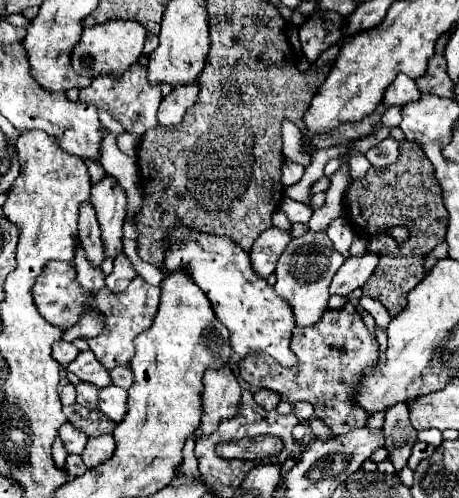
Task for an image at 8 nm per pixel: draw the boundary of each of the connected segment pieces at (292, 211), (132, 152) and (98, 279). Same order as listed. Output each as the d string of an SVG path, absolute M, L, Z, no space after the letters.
M284 196L284 200L282 200L280 208L288 214L288 218L290 218L292 222L302 222L302 224L308 224L308 220L312 218L312 210L310 210L308 206L298 204L298 202L290 200L288 196Z
M128 132L122 133L117 137L117 145L119 149L126 153L128 156L137 156L137 147L139 143L139 138Z
M76 236L76 260L74 260L74 264L78 270L78 280L86 292L94 292L94 290L100 290L106 286L104 284L106 274L102 272L102 268L92 268L92 264L88 264L88 258L84 256L84 248L82 248L78 236Z

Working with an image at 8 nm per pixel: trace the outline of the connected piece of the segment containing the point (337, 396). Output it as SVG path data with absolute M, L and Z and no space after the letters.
M350 302L338 310L326 310L320 318L320 324L314 324L314 328L292 330L290 348L298 356L296 366L282 368L270 356L246 356L238 364L242 380L256 388L278 392L290 404L310 402L314 406L316 418L322 420L334 436L366 426L366 414L358 406L352 406L348 394L356 388L364 368L378 362L380 346L366 328L358 310Z

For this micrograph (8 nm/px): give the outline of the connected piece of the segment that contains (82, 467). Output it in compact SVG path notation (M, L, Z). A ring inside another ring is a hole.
M70 454L70 456L66 458L66 472L68 472L68 478L82 476L86 470L88 470L88 468L86 468L86 464L82 462L82 458L80 458L80 456Z

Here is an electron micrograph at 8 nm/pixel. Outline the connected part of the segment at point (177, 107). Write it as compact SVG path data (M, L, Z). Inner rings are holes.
M186 84L180 88L174 88L166 98L162 98L160 110L158 110L158 122L162 126L178 126L182 122L184 112L196 102L196 96L200 92L200 84Z

